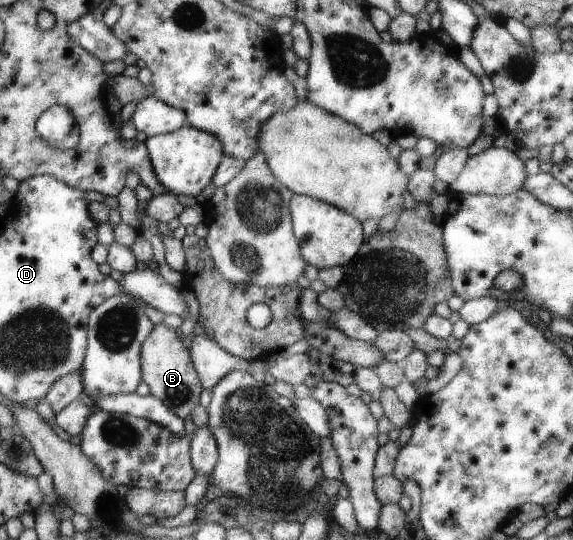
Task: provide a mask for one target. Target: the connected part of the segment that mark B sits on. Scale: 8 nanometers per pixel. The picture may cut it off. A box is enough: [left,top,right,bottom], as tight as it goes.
[140,324,203,421]

